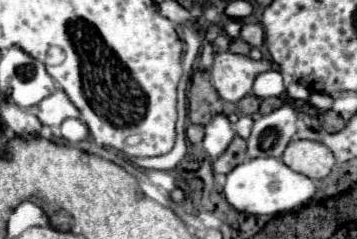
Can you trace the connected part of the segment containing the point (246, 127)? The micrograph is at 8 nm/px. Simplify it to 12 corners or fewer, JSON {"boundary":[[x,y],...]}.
{"boundary":[[239,116],[233,124],[241,138],[249,138],[253,128],[251,116]]}

